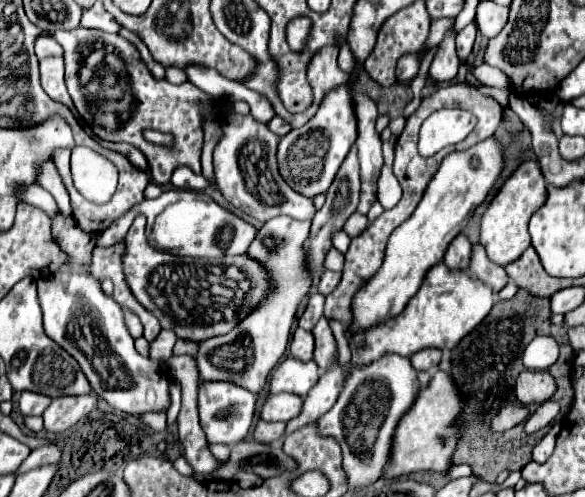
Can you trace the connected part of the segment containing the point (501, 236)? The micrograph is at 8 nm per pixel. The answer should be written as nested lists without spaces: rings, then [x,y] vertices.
[[[525,161],[499,189],[495,199],[489,203],[483,221],[481,221],[481,245],[485,247],[489,259],[501,267],[517,261],[521,253],[531,245],[527,225],[531,215],[545,203],[547,189],[545,177],[541,175],[541,167],[537,161]]]

